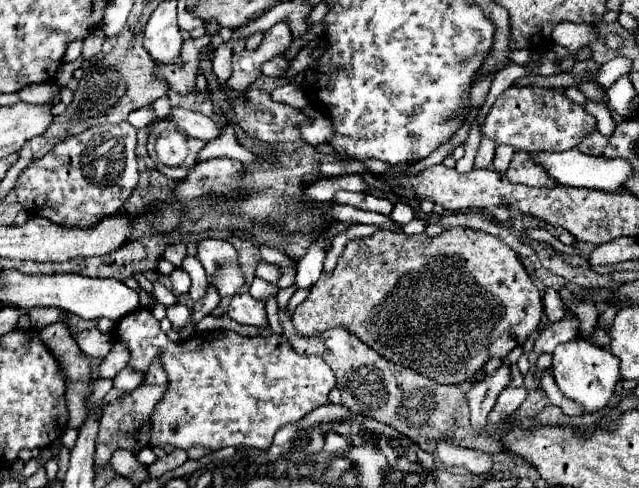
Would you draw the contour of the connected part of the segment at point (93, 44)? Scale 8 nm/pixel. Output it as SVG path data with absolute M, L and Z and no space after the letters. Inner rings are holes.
M99 28L93 30L93 32L85 38L85 42L83 42L83 48L81 48L83 60L89 60L89 58L93 58L95 54L99 54L103 42L105 42L105 34L103 34Z

